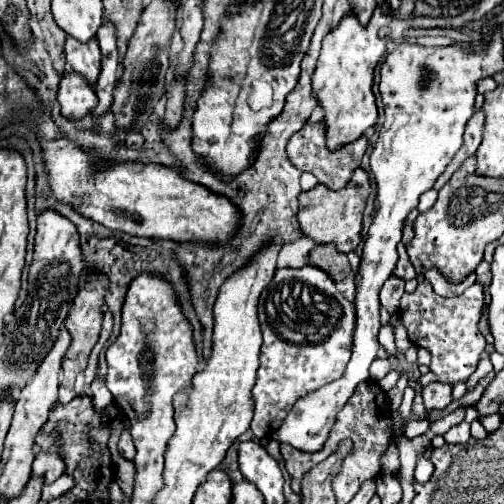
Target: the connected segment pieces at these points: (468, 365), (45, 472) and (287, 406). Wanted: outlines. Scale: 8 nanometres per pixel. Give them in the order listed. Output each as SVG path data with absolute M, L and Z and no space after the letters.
M419 282L415 292L403 294L399 318L407 328L409 340L415 346L425 346L431 352L431 372L439 382L453 386L457 382L465 382L475 372L479 358L487 346L485 336L477 328L483 302L483 288L479 284L469 286L457 298L443 298L435 294L431 284L427 282Z
M51 450L51 452L39 452L33 462L33 476L43 476L45 484L55 482L61 474L65 472L65 464L61 456Z
M311 264L303 268L277 268L273 280L259 296L259 322L263 332L263 346L259 354L261 366L251 390L251 398L255 402L251 432L255 438L263 438L265 434L275 432L299 398L341 378L353 348L355 306L335 288L335 280L331 280L331 276L327 276L327 272L321 268Z

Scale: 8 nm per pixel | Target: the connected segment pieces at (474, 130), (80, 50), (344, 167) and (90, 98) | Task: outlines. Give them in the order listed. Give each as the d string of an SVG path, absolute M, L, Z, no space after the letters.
M479 110L479 112L475 112L475 116L469 120L469 124L467 124L467 130L465 130L465 144L463 144L463 148L453 156L453 160L451 160L451 164L445 168L445 172L443 172L443 176L439 176L439 180L435 182L435 190L441 190L441 186L453 176L453 172L467 160L467 158L471 158L473 154L475 154L475 150L479 148L479 144L481 144L481 138L483 138L483 122L485 122L485 114L483 114L483 110Z
M67 36L65 56L67 56L67 62L71 64L71 68L75 72L79 72L91 86L95 86L97 76L101 72L101 50L99 50L97 40L93 38L87 44L83 44L83 42Z
M321 120L321 122L313 124L313 126L307 122L299 132L295 132L295 136L291 136L291 140L287 144L287 154L289 154L289 160L291 160L291 164L295 168L315 174L315 178L321 184L325 184L327 188L331 188L331 190L341 190L351 180L353 170L361 164L361 158L363 158L363 154L367 150L367 144L369 144L367 138L361 136L359 140L339 148L339 152L327 152L327 138L325 138L323 120Z
M75 72L61 78L57 100L61 104L61 114L69 120L81 120L97 104L93 88Z

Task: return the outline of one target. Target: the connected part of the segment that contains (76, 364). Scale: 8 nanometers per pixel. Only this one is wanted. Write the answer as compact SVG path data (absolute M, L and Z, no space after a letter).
M85 276L85 282L83 286L79 288L77 292L77 298L73 300L73 310L69 312L67 320L65 320L65 328L69 330L71 334L71 346L63 358L63 386L65 388L73 388L73 382L75 382L75 376L85 370L87 366L87 358L89 358L89 352L93 350L97 338L99 338L99 330L101 330L101 320L103 320L103 288L107 288L107 280L103 280L103 276L95 276L95 280L87 280Z

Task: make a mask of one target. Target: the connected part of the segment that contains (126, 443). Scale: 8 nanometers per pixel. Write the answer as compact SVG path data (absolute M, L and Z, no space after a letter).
M123 428L121 432L121 438L119 438L119 444L117 444L117 450L121 456L133 460L135 456L135 446L133 446L133 438L131 438L131 432L127 428Z

